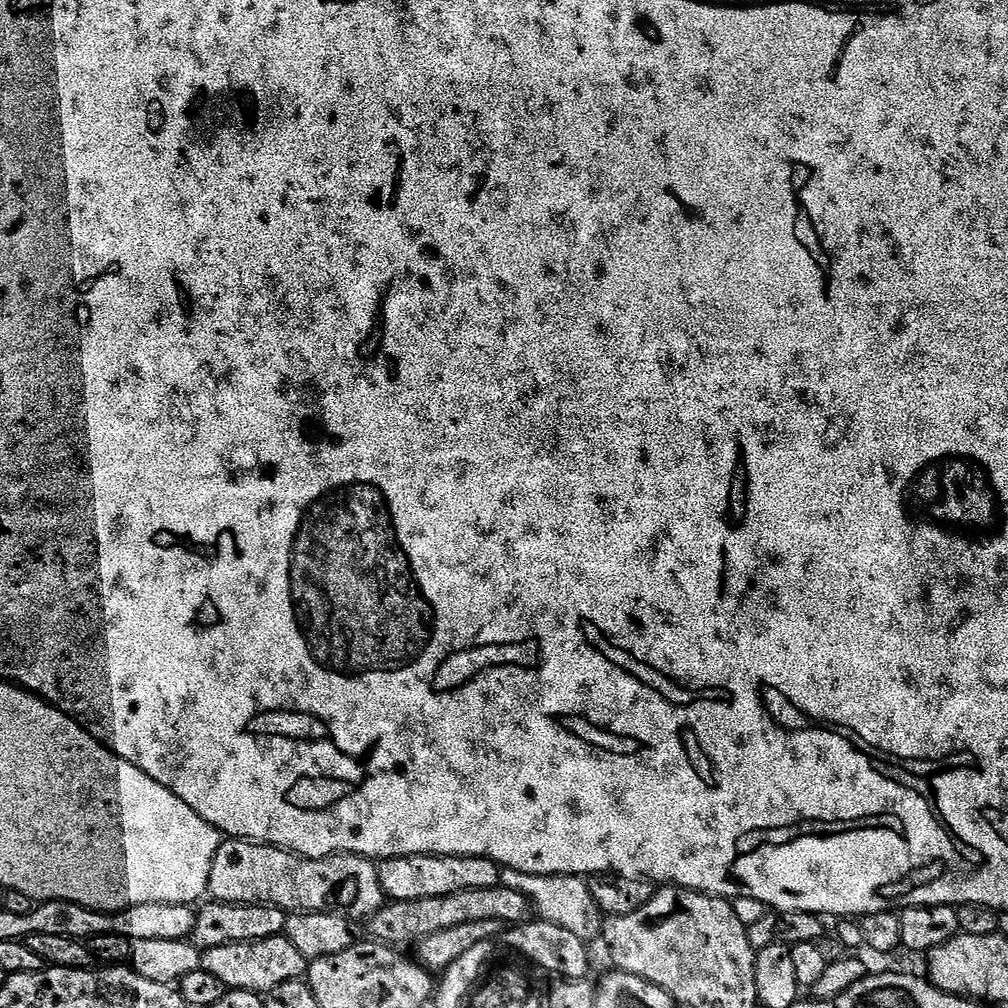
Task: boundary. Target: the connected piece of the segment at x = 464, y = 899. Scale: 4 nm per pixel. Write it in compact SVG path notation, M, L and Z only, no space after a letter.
M505 887L491 888L490 890L462 890L458 894L446 894L438 898L418 898L410 902L394 900L385 903L367 921L368 932L373 941L389 946L404 946L400 944L409 944L415 946L421 940L426 939L430 934L438 934L438 930L450 930L450 926L466 926L470 922L494 922L497 920L502 926L515 926L517 924L527 924L533 919L534 907L531 900L528 900L526 894L518 890L512 890Z

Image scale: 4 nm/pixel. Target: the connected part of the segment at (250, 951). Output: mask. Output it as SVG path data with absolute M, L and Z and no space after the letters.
M271 936L265 940L252 940L250 942L238 942L237 944L227 944L226 946L214 946L214 950L206 950L200 954L200 966L206 970L206 974L214 974L214 978L219 978L230 990L237 992L255 992L263 994L274 990L287 980L299 980L308 971L309 961L304 959L303 954L288 941L287 936Z

